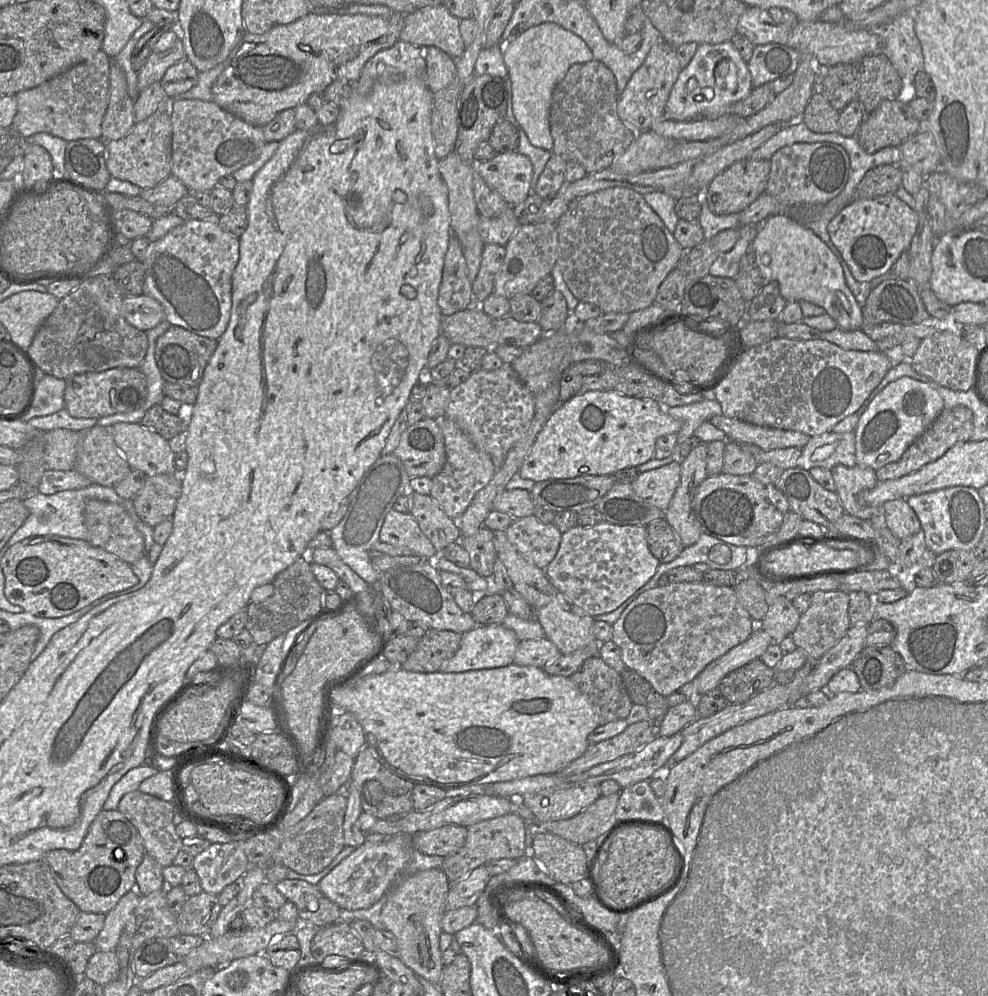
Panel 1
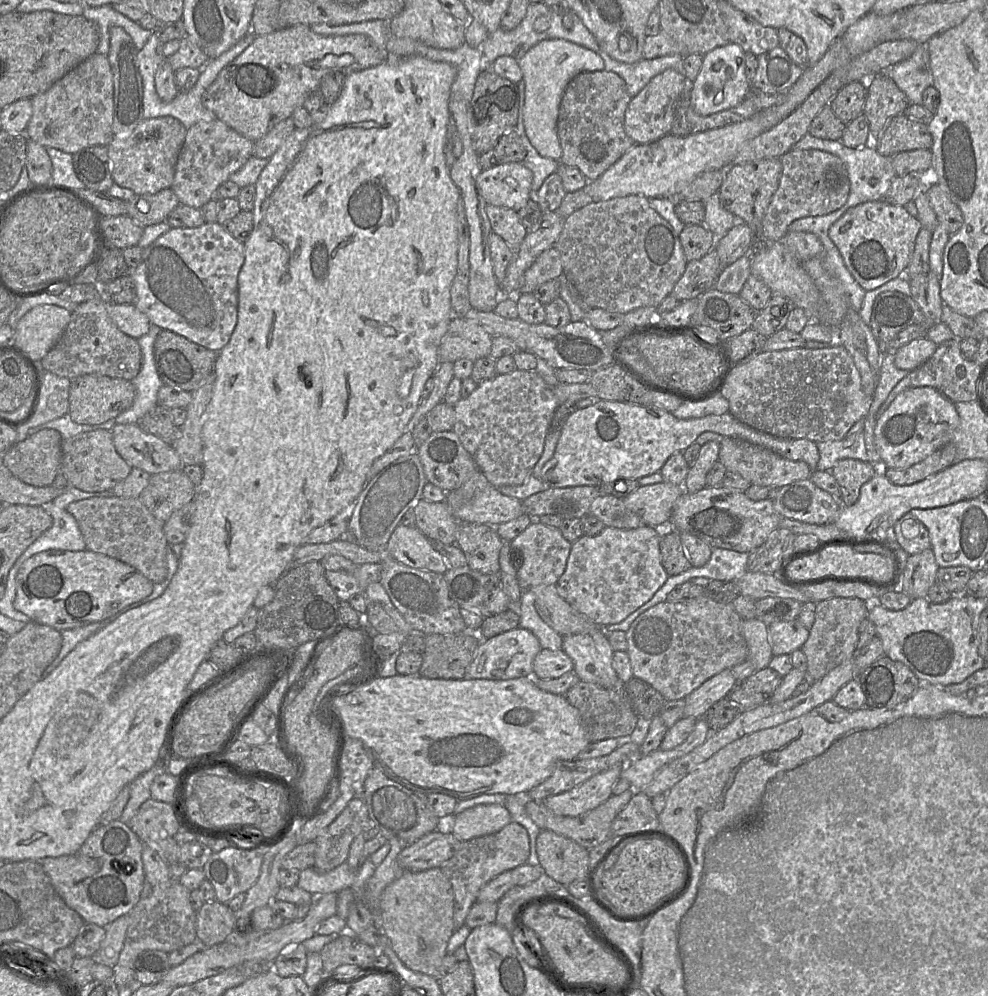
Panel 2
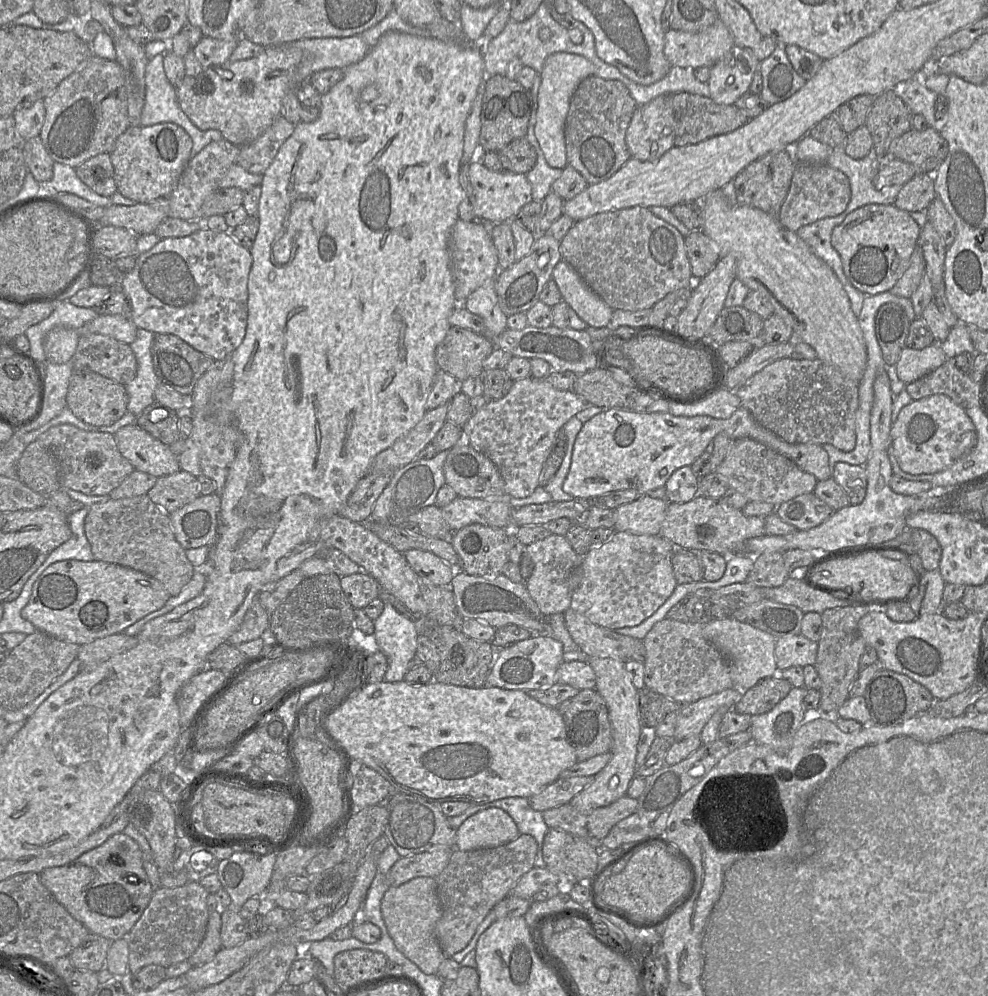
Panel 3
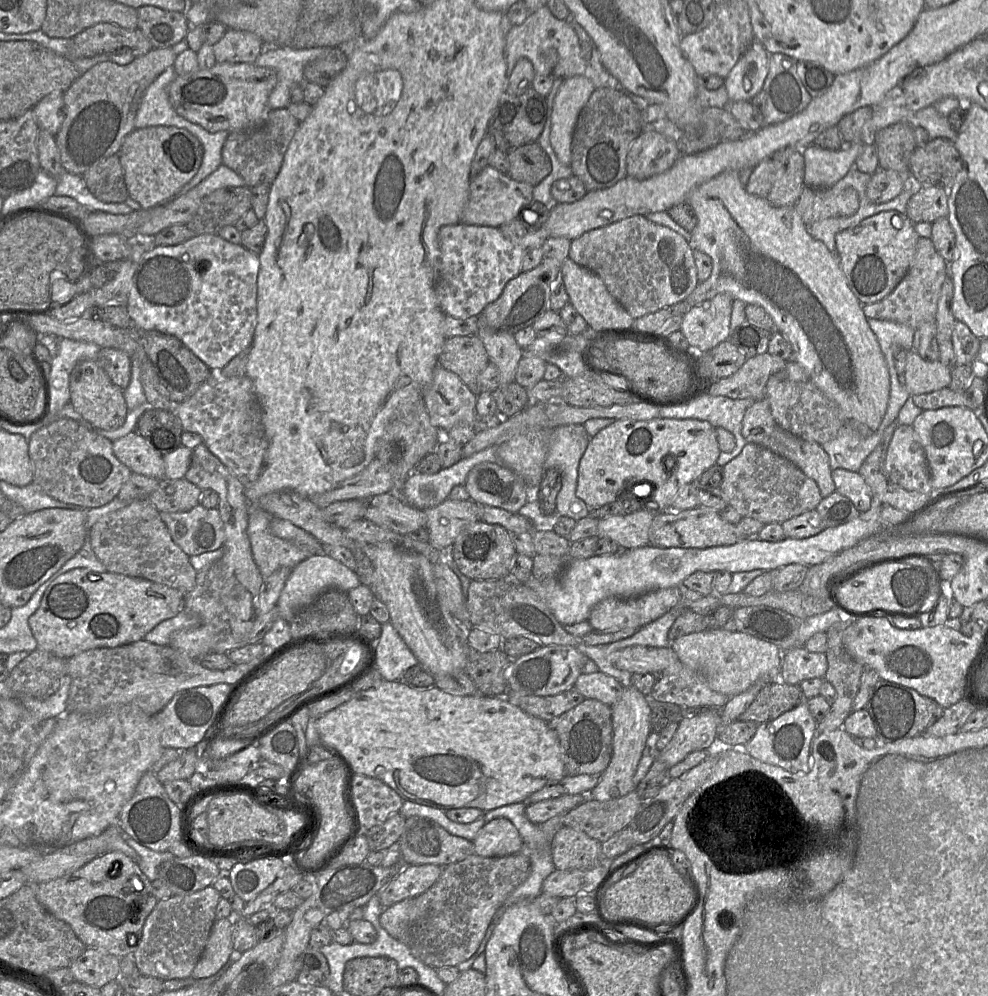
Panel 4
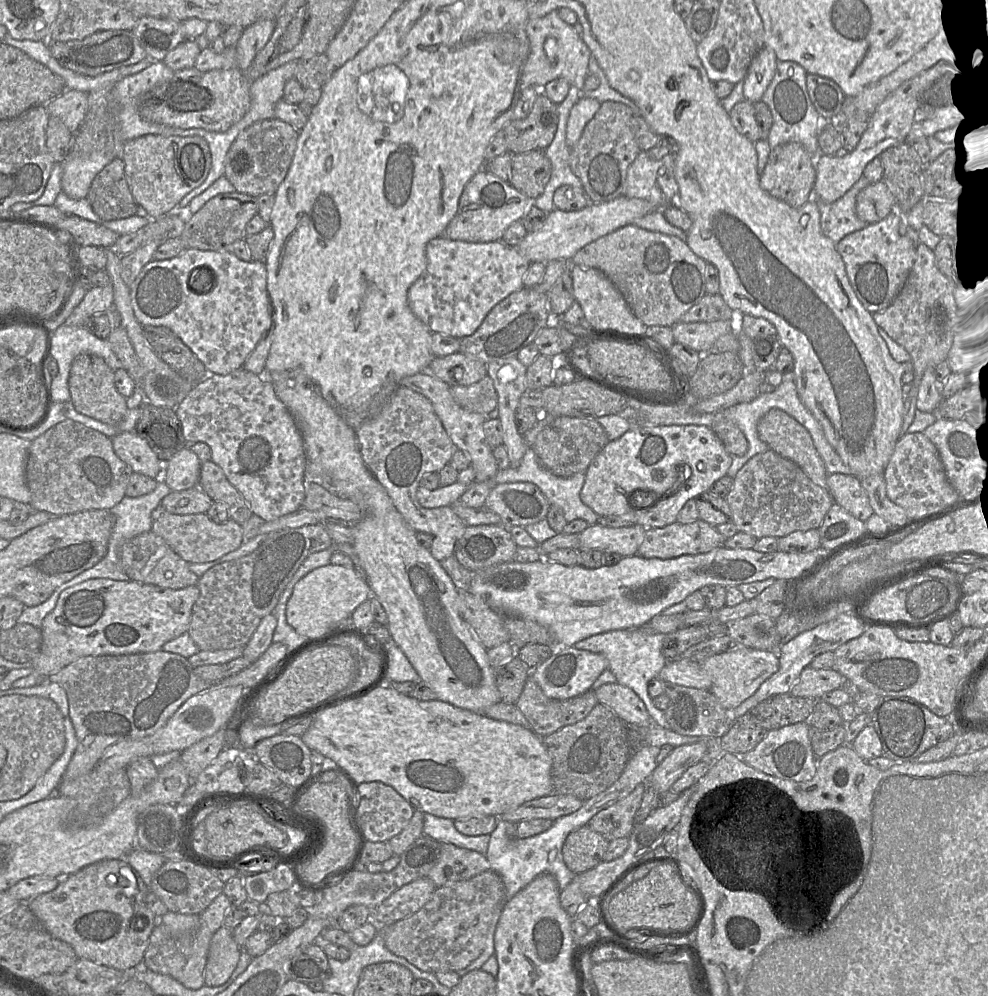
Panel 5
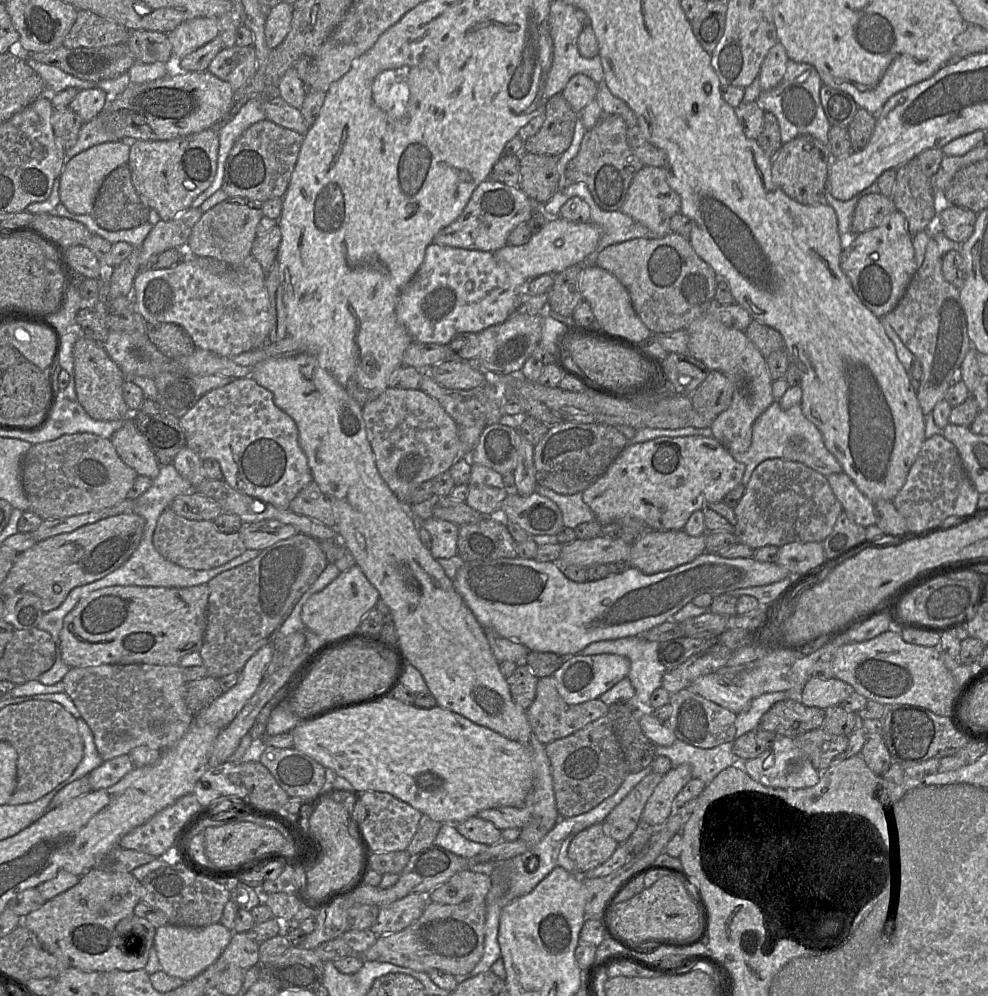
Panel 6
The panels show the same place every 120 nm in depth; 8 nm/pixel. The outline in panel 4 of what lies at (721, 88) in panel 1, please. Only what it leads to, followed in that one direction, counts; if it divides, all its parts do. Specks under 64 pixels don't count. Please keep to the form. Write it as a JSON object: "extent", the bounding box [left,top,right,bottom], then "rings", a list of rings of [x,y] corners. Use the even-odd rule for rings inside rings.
{"extent":[724,41,769,102],"rings":[[[758,41],[744,52],[724,79],[729,102],[750,101],[763,89],[769,70],[769,56]]]}

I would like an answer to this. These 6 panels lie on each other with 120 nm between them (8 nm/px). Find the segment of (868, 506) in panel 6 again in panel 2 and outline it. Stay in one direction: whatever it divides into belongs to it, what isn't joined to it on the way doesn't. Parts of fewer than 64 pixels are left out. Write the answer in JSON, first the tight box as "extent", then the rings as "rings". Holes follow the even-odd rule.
{"extent":[832,458,877,506],"rings":[[[851,458],[839,460],[832,469],[841,492],[841,505],[851,506],[859,498],[862,485],[868,482],[877,470],[868,461]]]}

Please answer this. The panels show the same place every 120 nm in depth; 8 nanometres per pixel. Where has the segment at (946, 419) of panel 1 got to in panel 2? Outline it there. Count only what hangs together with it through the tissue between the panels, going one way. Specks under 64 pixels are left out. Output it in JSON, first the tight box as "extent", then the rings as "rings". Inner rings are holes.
{"extent":[884,442,956,485],"rings":[[[950,442],[909,468],[888,468],[884,474],[895,485],[911,485],[951,466],[956,453],[955,444]]]}

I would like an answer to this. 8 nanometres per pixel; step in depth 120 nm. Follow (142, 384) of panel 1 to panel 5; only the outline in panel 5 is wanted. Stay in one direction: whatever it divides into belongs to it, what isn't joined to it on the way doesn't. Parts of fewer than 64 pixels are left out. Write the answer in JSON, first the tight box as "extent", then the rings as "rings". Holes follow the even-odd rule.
{"extent":[68,353,127,424],"rings":[[[92,353],[77,355],[71,365],[68,379],[70,401],[76,411],[106,424],[120,422],[127,413],[127,401],[114,383],[114,371],[101,358]]]}

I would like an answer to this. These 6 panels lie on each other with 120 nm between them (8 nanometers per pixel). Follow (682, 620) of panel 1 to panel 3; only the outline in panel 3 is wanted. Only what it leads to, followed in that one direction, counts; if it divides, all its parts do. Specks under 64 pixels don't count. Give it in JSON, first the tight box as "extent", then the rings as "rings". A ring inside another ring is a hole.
{"extent":[642,617,734,704],"rings":[[[667,617],[655,623],[642,640],[645,646],[644,681],[648,689],[682,704],[688,704],[734,687],[730,664],[719,650],[704,638],[704,625],[685,623]]]}

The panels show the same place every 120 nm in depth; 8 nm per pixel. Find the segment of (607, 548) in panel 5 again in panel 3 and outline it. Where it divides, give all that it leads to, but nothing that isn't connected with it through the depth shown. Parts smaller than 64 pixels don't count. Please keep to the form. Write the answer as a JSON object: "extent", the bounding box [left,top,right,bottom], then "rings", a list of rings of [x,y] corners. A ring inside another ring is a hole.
{"extent":[614,494,668,535],"rings":[[[647,494],[614,510],[614,531],[659,535],[668,508],[666,498]]]}

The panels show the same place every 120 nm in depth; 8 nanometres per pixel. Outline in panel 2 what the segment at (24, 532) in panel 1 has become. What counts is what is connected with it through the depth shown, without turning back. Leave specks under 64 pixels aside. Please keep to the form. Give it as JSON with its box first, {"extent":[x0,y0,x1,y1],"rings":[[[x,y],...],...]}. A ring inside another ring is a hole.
{"extent":[18,487,113,563],"rings":[[[74,487],[65,488],[64,493],[41,505],[51,515],[52,526],[25,550],[18,561],[24,563],[32,555],[44,551],[82,551],[87,549],[75,517],[68,512],[68,505],[77,500],[110,496],[113,496],[111,490],[87,492]]]}

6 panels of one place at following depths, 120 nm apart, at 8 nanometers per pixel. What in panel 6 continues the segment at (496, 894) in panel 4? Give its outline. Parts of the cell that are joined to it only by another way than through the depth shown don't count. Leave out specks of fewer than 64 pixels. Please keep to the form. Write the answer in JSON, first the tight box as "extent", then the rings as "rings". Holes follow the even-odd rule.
{"extent":[356,896,486,976],"rings":[[[428,896],[422,915],[405,929],[391,934],[377,936],[376,941],[363,954],[356,954],[364,961],[391,963],[419,972],[430,970],[446,971],[454,976],[464,975],[473,970],[484,953],[486,922],[485,900],[469,900],[461,904],[448,905],[431,901]]]}

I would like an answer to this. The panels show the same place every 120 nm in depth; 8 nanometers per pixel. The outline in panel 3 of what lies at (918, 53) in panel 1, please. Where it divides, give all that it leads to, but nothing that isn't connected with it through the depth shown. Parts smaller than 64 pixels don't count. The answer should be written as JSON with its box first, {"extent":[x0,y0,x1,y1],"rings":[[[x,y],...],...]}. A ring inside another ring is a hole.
{"extent":[895,73,943,132],"rings":[[[917,73],[902,81],[897,85],[895,91],[903,99],[913,115],[922,115],[928,126],[937,132],[942,129],[943,122],[940,122],[935,117],[935,102],[938,95],[927,88],[924,83],[924,75]]]}

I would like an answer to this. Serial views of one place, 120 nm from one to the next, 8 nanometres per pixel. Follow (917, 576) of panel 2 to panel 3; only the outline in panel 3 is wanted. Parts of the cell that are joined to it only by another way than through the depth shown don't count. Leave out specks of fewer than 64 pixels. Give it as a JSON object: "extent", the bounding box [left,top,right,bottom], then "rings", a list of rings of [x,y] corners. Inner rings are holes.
{"extent":[909,570,945,616],"rings":[[[940,570],[924,571],[919,576],[918,589],[909,600],[917,616],[926,613],[942,613],[945,580]]]}

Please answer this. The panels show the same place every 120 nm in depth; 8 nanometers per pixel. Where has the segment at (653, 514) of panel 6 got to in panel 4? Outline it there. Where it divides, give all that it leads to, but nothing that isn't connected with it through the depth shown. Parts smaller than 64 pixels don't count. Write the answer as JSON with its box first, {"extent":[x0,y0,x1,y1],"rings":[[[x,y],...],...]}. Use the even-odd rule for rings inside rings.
{"extent":[576,417,720,514],"rings":[[[659,417],[644,421],[618,419],[590,437],[579,462],[576,495],[593,509],[614,502],[624,491],[635,493],[648,487],[651,491],[655,490],[655,497],[641,499],[644,508],[655,514],[667,512],[672,510],[678,490],[685,484],[696,482],[704,471],[717,463],[720,453],[716,429],[707,421]]]}

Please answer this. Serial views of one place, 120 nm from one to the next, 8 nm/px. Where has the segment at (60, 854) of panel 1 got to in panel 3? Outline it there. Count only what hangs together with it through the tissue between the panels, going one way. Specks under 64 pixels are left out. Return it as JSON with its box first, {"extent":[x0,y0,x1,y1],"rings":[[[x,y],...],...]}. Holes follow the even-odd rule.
{"extent":[40,832,153,941],"rings":[[[120,832],[74,862],[42,870],[40,880],[69,914],[91,933],[110,941],[125,937],[147,908],[153,888],[143,867],[143,852],[136,841]]]}

